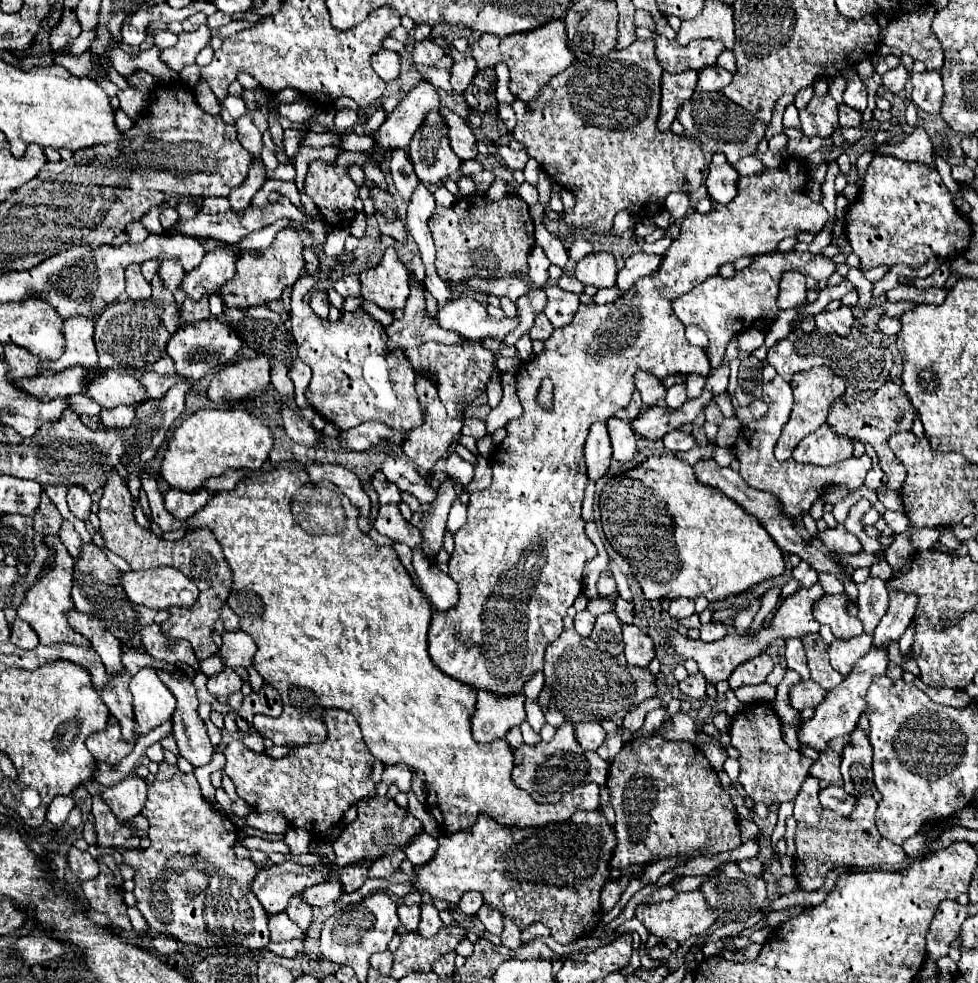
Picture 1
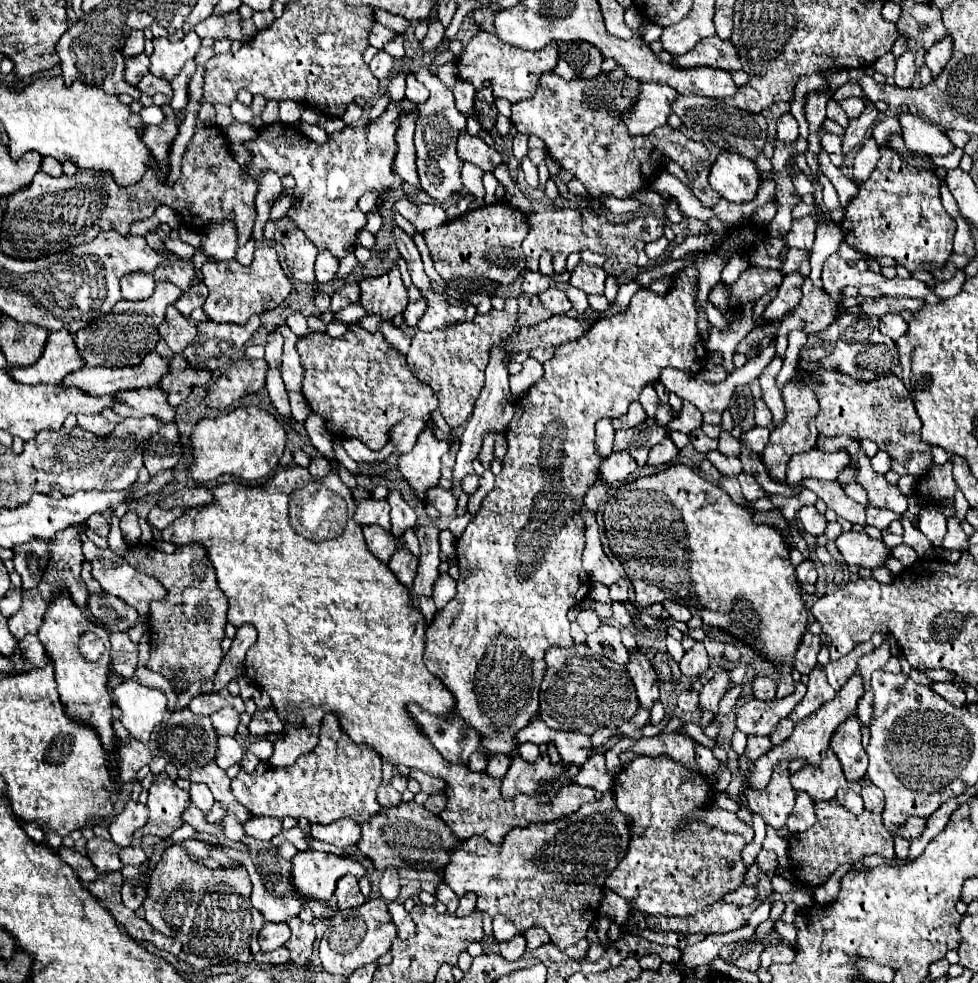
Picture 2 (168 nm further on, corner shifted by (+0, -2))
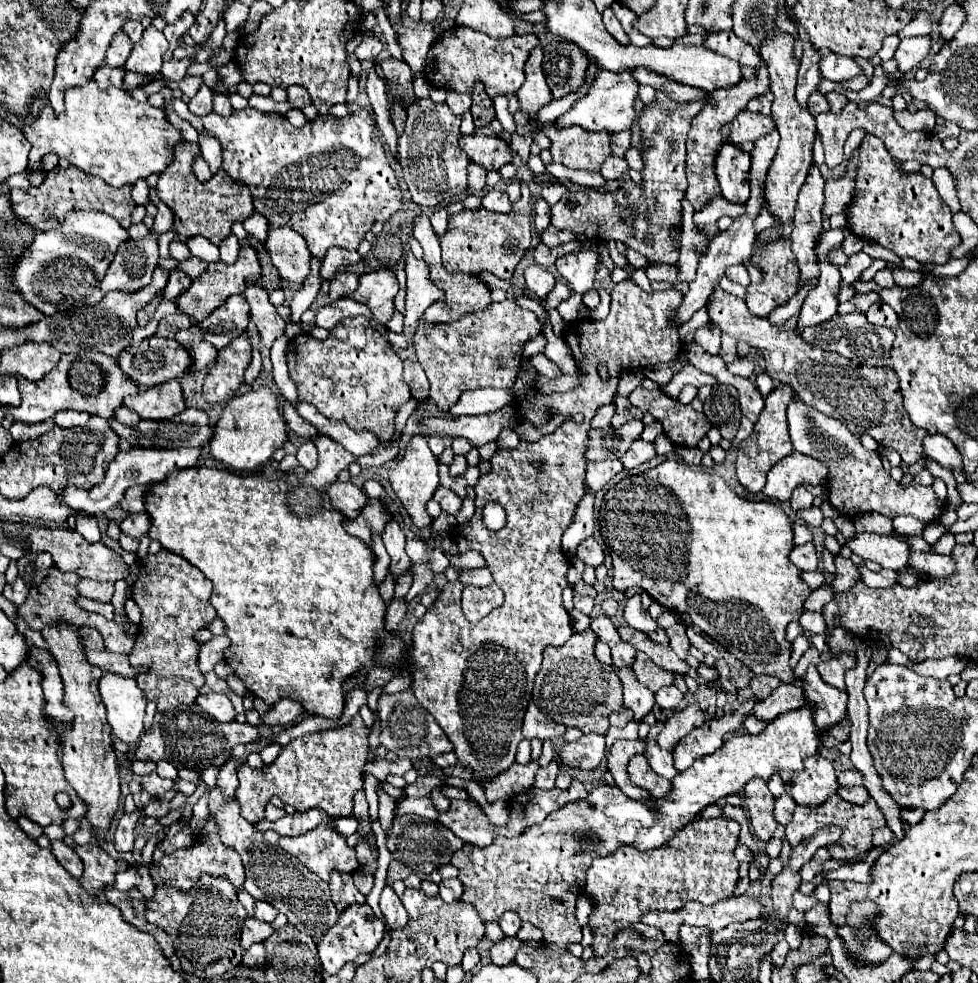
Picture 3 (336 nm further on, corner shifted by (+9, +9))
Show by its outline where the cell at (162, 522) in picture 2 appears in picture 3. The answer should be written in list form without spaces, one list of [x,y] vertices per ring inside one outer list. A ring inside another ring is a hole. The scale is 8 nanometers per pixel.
[[[138,513],[138,515],[128,515],[122,523],[120,523],[120,531],[134,537],[134,539],[140,539],[142,535],[146,535],[150,529],[150,517],[148,513]]]

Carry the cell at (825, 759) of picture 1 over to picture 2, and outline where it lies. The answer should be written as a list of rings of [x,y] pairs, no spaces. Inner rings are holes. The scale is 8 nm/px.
[[[831,748],[823,752],[823,760],[819,766],[805,766],[803,770],[791,774],[791,784],[797,792],[807,792],[815,802],[831,800],[835,798],[835,792],[839,788],[849,786]]]

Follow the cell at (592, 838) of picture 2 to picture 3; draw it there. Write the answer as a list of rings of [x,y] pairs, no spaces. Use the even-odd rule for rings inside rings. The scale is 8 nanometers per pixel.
[[[800,707],[796,711],[776,717],[758,735],[740,733],[740,735],[730,737],[716,753],[694,761],[694,767],[690,767],[686,773],[678,773],[672,779],[670,793],[662,799],[642,803],[642,801],[628,799],[618,787],[598,785],[588,793],[586,799],[572,801],[564,805],[562,809],[550,813],[550,817],[546,817],[540,825],[526,829],[522,837],[514,837],[514,839],[496,837],[490,847],[480,849],[480,847],[464,845],[464,849],[454,853],[450,863],[460,869],[460,880],[464,885],[461,900],[472,903],[484,923],[498,921],[498,917],[504,911],[516,911],[522,921],[530,921],[532,925],[542,929],[544,941],[548,945],[558,945],[566,949],[570,943],[580,943],[582,939],[582,929],[574,917],[576,899],[582,891],[586,871],[594,857],[612,855],[618,847],[624,847],[624,845],[636,847],[638,851],[658,849],[666,845],[680,829],[692,823],[708,805],[714,805],[718,799],[728,797],[732,793],[740,793],[740,789],[744,789],[744,785],[750,779],[758,777],[758,779],[770,781],[772,773],[782,771],[782,769],[802,771],[804,759],[814,755],[816,751],[818,751],[818,735],[816,735],[816,725],[812,721],[812,713],[806,707]]]

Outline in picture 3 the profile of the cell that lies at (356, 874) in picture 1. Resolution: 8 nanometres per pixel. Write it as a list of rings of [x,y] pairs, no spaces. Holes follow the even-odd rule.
[[[332,873],[330,875],[330,891],[332,891],[332,901],[338,911],[344,911],[346,907],[354,903],[366,903],[366,895],[362,895],[350,873]]]

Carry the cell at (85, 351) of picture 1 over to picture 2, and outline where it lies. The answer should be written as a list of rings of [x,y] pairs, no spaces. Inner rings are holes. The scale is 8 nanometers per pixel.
[[[61,328],[57,332],[49,332],[49,340],[41,358],[25,368],[13,368],[9,374],[23,384],[59,384],[65,374],[75,372],[85,366],[79,348],[75,346],[75,336]]]

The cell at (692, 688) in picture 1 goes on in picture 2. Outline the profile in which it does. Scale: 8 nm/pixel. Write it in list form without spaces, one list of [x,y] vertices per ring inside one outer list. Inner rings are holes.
[[[683,690],[681,696],[677,698],[677,706],[685,712],[693,712],[699,708],[699,692],[697,690]]]

